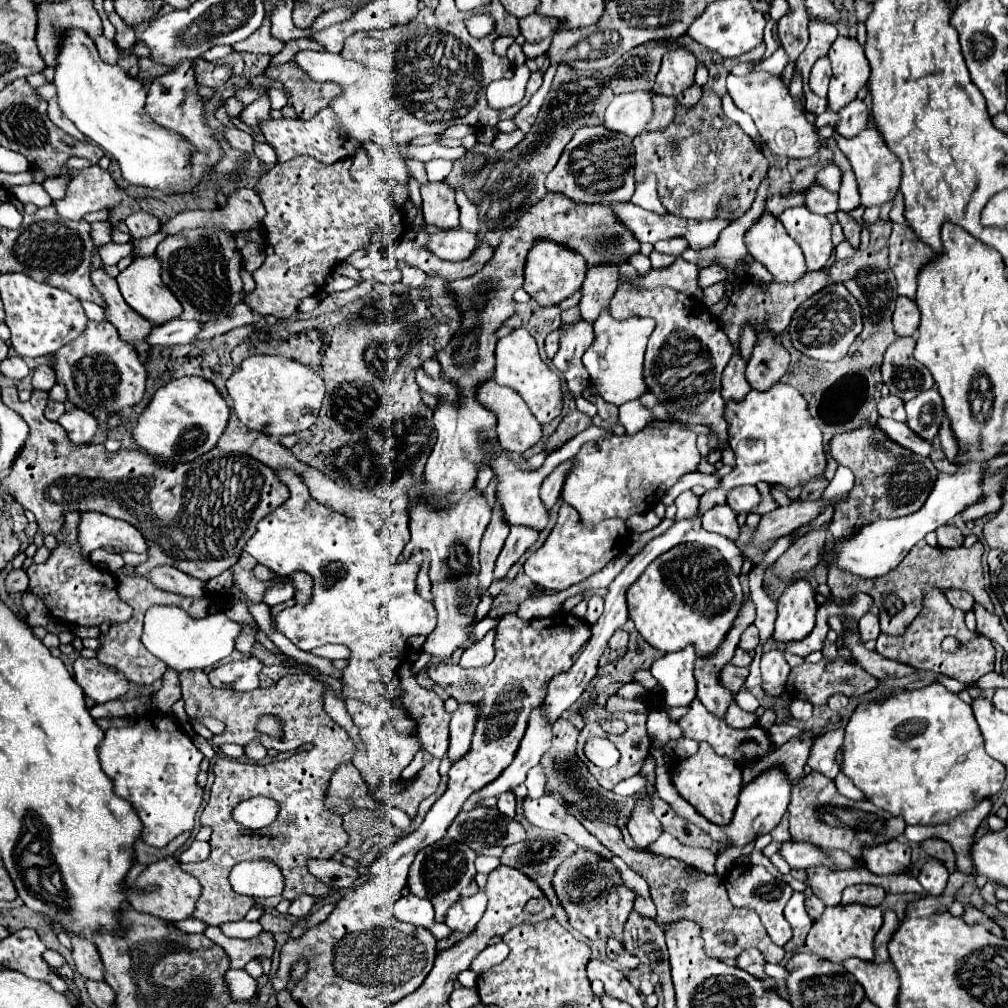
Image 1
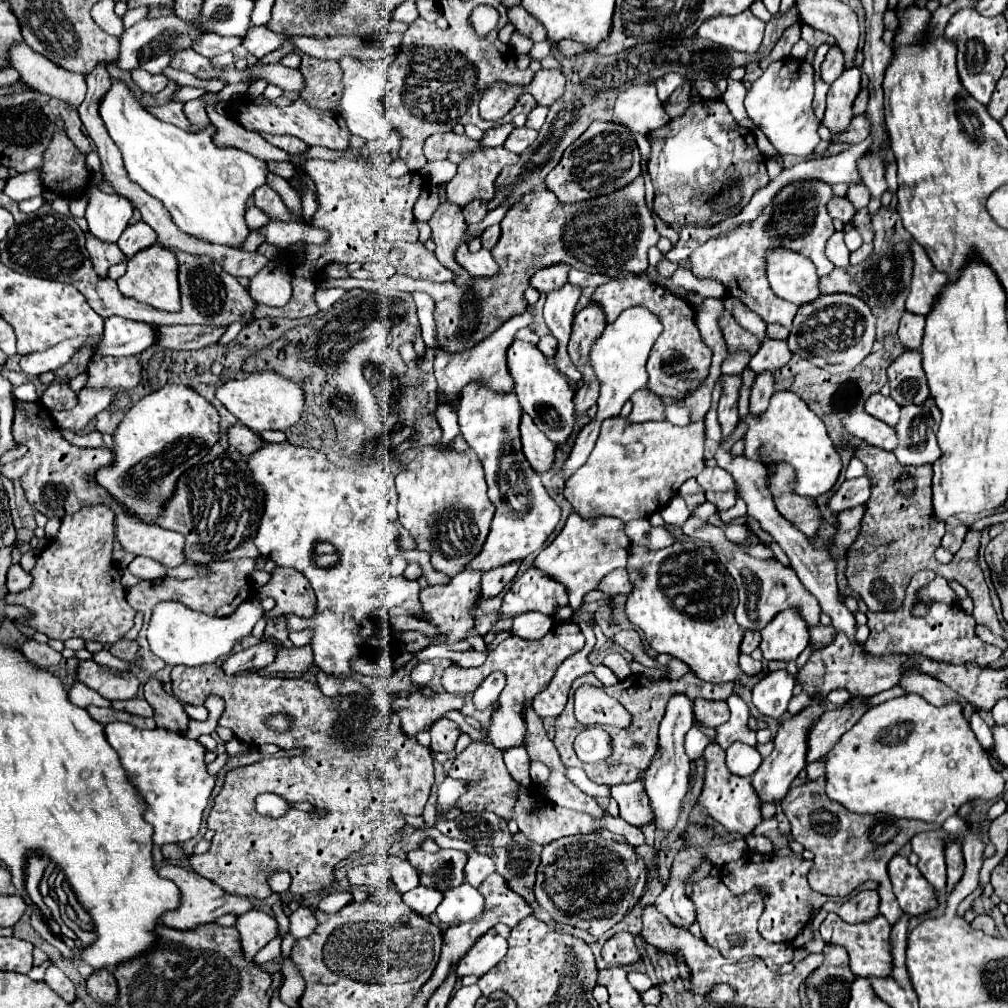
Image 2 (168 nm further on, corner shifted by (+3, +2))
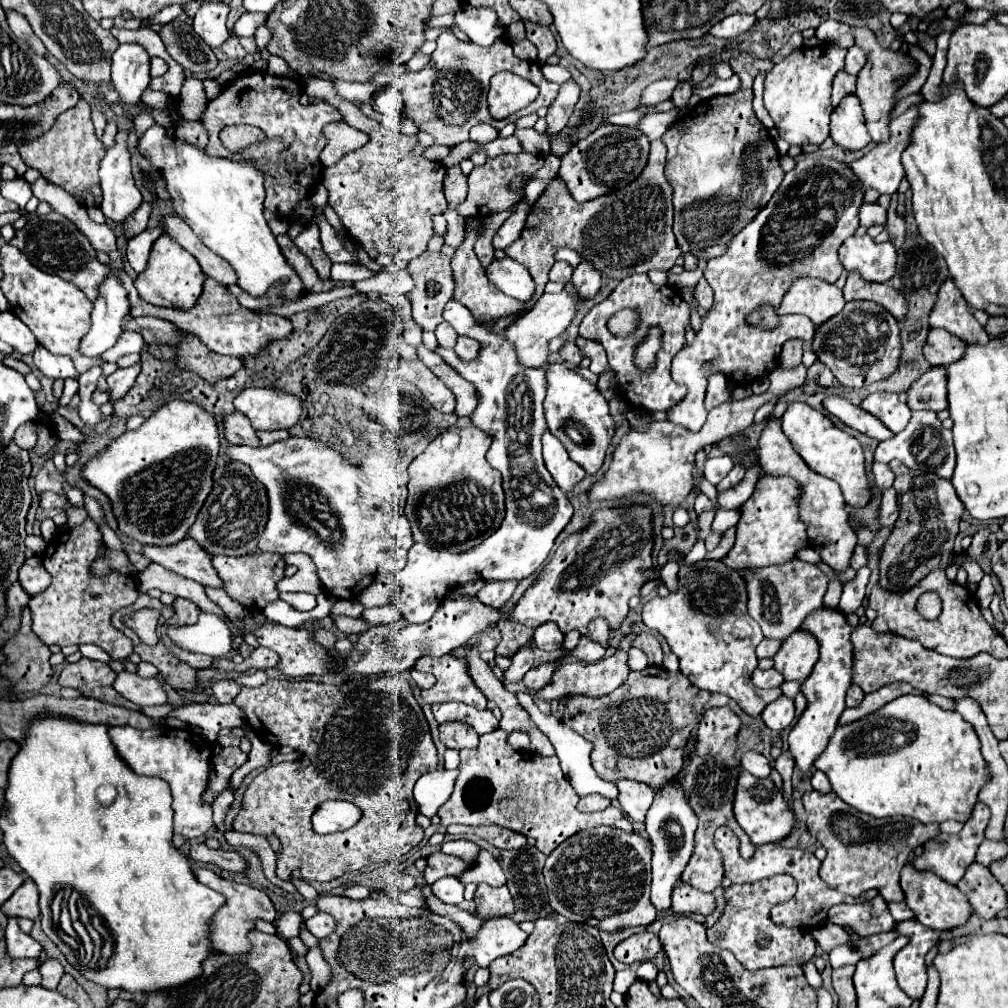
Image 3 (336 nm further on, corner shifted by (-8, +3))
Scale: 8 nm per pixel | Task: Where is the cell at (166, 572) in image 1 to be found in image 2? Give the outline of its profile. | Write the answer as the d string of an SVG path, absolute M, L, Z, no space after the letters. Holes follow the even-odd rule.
M137 556L129 566L127 570L143 580L153 580L153 578L165 578L165 568L161 564L157 564L155 560L151 558L143 558L143 556Z

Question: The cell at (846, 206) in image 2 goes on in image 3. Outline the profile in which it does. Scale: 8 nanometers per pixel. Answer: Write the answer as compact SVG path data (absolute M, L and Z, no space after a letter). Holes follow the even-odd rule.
M862 203L860 211L858 211L858 217L860 217L860 225L862 227L884 225L884 221L886 221L886 209L882 209L876 203Z

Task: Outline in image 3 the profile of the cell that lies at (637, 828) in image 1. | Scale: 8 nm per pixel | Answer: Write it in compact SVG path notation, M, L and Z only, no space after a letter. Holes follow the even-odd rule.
M616 781L616 787L620 791L618 801L622 805L622 809L630 815L632 821L642 823L646 817L646 811L652 805L652 793L654 789L646 783L638 783L638 781Z

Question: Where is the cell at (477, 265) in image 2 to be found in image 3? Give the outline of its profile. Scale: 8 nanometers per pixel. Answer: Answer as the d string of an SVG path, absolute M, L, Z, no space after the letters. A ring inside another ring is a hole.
M510 257L494 259L484 271L486 271L486 277L490 279L490 283L496 289L500 289L502 293L506 293L522 303L530 301L530 297L534 293L532 277L526 271L526 267L520 265L518 261L510 259Z

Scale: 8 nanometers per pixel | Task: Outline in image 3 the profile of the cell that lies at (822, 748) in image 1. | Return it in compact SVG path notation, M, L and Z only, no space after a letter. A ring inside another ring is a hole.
M814 771L810 781L812 781L812 787L816 791L820 791L820 793L828 793L830 791L830 781L828 781L828 777L822 771Z

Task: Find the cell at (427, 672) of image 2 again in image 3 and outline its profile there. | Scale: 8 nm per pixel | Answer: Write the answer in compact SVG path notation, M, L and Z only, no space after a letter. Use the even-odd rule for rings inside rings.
M450 655L422 657L420 661L416 661L414 669L432 673L436 677L436 685L430 691L422 691L422 699L426 703L432 705L442 701L460 701L476 709L486 709L488 701L468 677L466 661L454 659Z

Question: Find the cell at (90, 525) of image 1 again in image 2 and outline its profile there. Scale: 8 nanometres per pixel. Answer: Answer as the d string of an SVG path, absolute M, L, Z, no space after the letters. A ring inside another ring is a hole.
M127 514L117 516L117 540L125 552L135 556L147 556L167 570L181 566L187 562L183 548L185 536L165 530L157 524L145 524L137 518L129 518Z

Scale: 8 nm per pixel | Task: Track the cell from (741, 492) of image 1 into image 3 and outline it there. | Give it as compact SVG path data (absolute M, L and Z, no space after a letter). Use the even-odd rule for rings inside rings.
M724 455L724 457L712 457L712 459L706 461L704 477L706 477L708 483L718 485L730 473L732 467L734 467L734 461L728 455Z

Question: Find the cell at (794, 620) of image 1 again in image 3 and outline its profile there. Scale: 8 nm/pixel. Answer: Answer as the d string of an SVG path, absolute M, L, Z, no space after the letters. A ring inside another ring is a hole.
M796 629L784 639L780 651L774 655L774 669L784 675L786 681L804 681L818 657L818 641L808 631Z

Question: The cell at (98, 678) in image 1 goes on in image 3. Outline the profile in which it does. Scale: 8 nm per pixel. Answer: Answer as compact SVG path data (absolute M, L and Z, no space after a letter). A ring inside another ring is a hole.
M122 671L114 679L114 689L126 697L128 701L144 707L144 705L164 705L166 693L156 679L144 679L138 673Z

